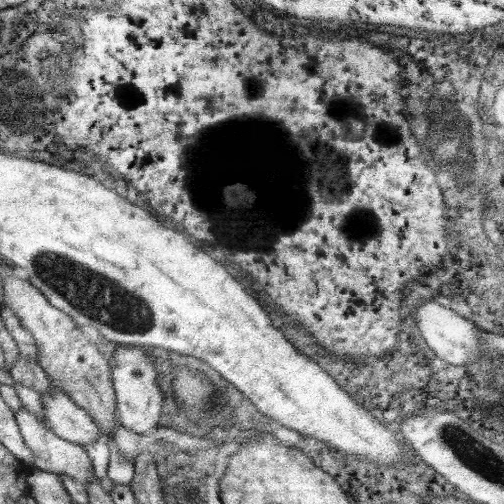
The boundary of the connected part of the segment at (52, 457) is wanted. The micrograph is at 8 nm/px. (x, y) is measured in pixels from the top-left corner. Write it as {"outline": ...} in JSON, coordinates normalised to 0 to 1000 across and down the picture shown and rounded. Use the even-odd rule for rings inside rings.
{"outline":[[[44,808],[30,817],[30,837],[36,839],[42,863],[48,867],[52,885],[63,895],[67,913],[63,933],[73,940],[81,933],[105,938],[127,938],[141,944],[163,964],[179,964],[190,948],[179,909],[171,901],[163,883],[135,879],[103,853],[91,847],[91,839],[69,827],[52,808]]]}

